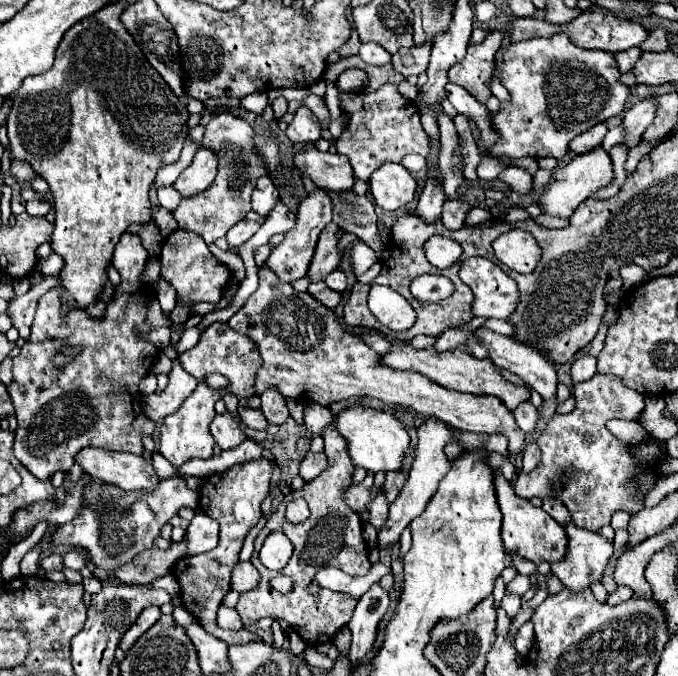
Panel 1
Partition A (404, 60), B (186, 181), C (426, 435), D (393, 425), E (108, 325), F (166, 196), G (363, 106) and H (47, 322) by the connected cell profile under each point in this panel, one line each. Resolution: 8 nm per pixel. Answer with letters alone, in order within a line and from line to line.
A
B
C
D
E H
F
G

